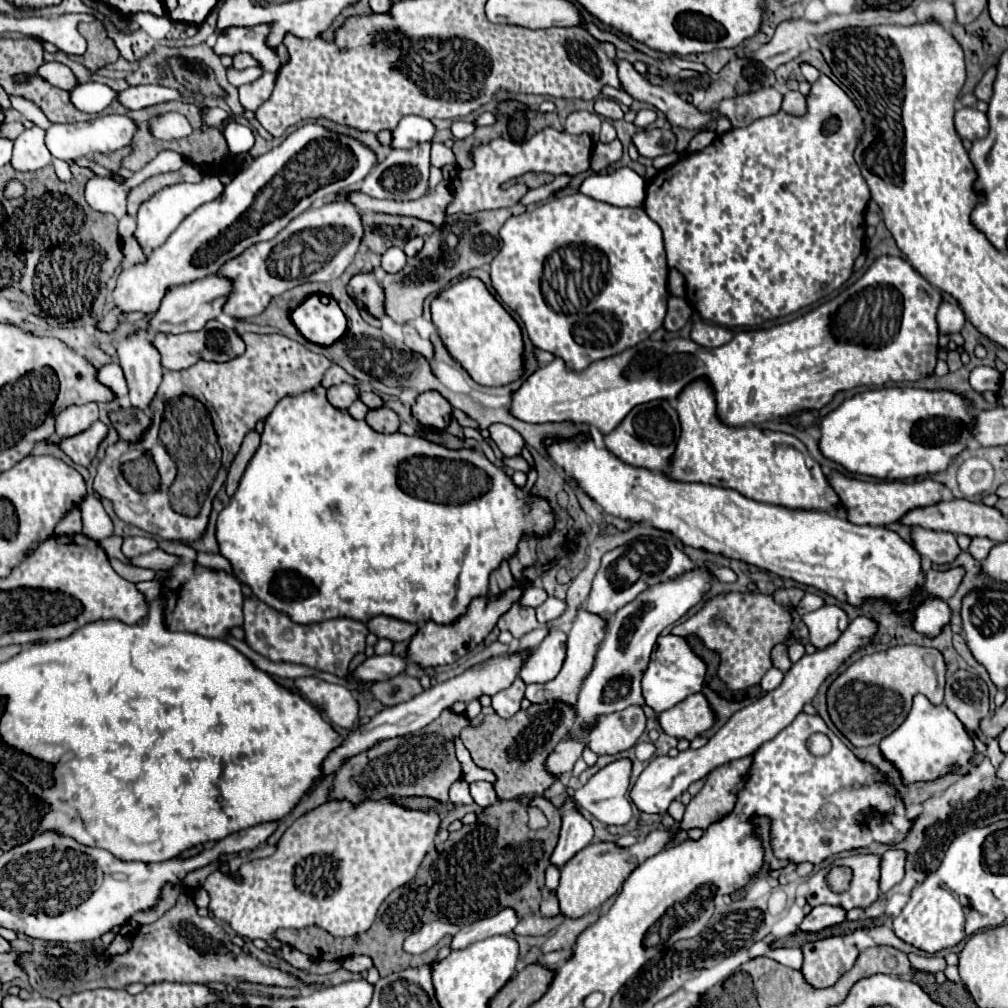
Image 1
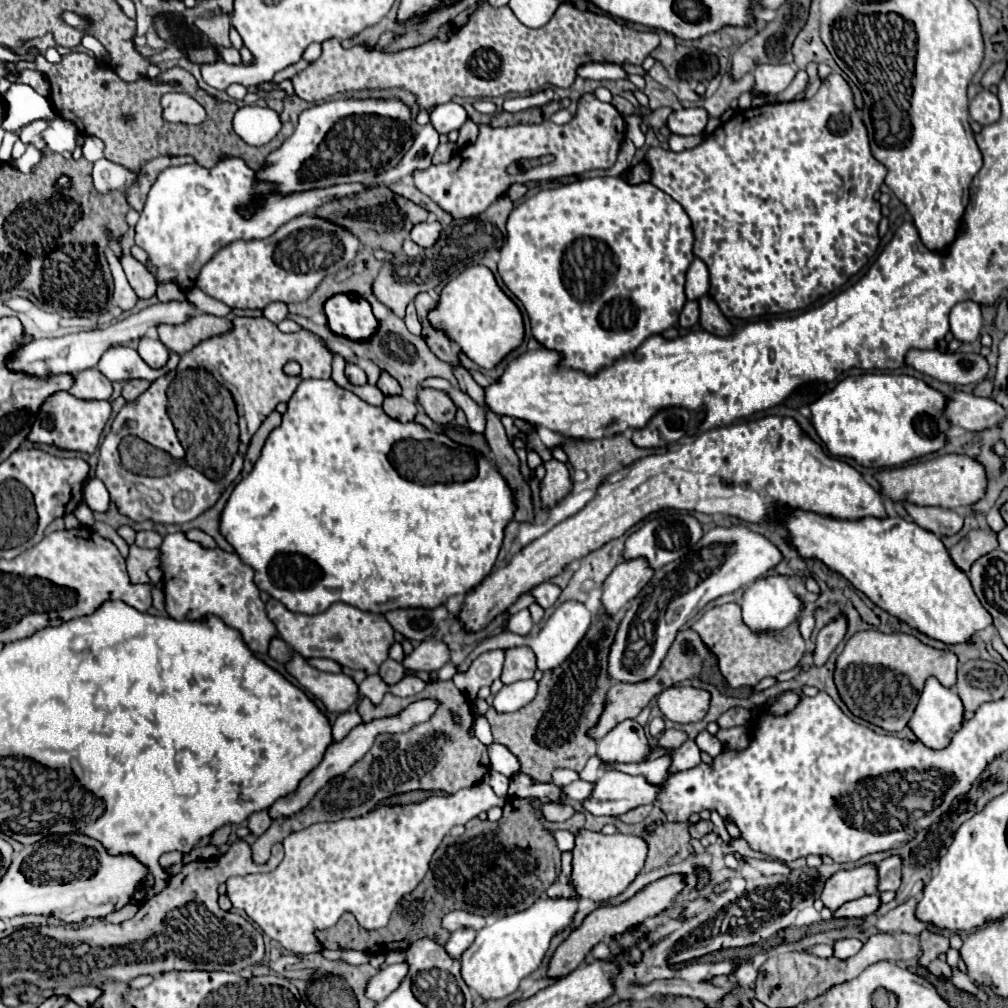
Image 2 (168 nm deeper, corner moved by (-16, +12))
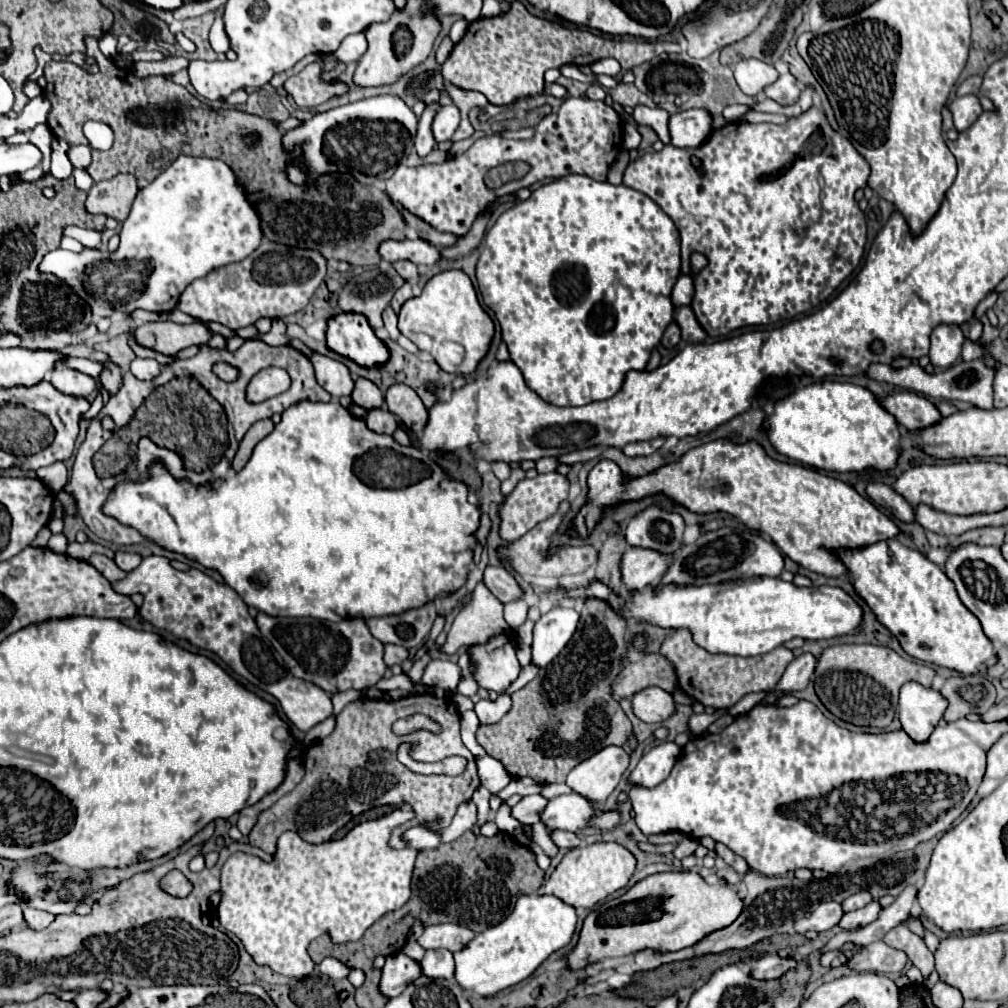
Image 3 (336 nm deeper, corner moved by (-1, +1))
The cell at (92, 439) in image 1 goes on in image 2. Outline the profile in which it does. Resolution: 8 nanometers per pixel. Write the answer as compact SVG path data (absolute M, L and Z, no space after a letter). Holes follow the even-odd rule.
M58 390L54 392L52 396L48 396L42 404L40 411L46 416L42 420L42 426L44 428L30 428L26 440L34 442L34 444L50 444L50 446L56 446L60 450L72 450L72 452L86 452L86 454L94 454L96 446L98 446L98 440L100 440L100 434L112 414L112 408L110 408L110 402L108 400L82 400L82 398L76 398L64 390ZM52 416L56 416L56 428L54 428L54 422L52 422ZM48 430L52 432L48 432Z

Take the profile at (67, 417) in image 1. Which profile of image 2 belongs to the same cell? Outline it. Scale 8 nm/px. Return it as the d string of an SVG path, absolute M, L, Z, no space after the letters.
M90 368L74 378L74 384L68 392L84 400L108 400L112 394L112 382L100 370Z

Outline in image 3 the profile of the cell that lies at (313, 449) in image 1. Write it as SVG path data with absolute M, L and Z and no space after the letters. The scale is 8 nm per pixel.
M301 401L295 403L293 407L285 409L281 413L281 421L275 425L275 429L255 445L255 451L251 455L251 459L247 461L247 465L227 477L225 481L221 481L219 485L215 485L213 493L211 493L211 485L203 485L203 487L193 487L187 481L175 481L159 463L153 465L151 469L151 477L145 483L121 483L115 487L115 491L111 491L103 511L111 517L115 517L117 521L121 521L123 525L131 525L137 531L141 531L141 535L145 535L147 539L157 541L161 547L167 547L171 551L183 553L191 559L197 559L201 565L217 569L225 583L235 589L241 599L251 605L257 607L259 611L273 615L273 617L313 617L313 619L325 619L325 621L337 621L337 615L347 619L347 617L359 617L359 619L369 619L369 617L385 617L385 615L401 615L413 607L423 607L425 603L439 599L439 597L447 597L451 593L455 593L459 587L465 585L467 581L467 573L469 573L469 565L473 561L473 549L477 545L475 539L475 531L479 529L479 519L481 519L481 507L471 503L469 497L469 487L461 481L449 479L449 477L441 477L439 481L435 479L427 479L421 483L415 483L407 489L373 489L367 487L365 483L361 483L357 479L357 475L353 473L353 461L357 457L361 457L365 451L369 451L371 447L389 447L395 449L403 455L415 457L415 459L427 459L425 453L421 453L417 447L409 445L403 447L401 443L397 443L391 435L377 435L375 431L369 431L369 427L365 425L363 419L353 417L341 403L313 403L313 401Z

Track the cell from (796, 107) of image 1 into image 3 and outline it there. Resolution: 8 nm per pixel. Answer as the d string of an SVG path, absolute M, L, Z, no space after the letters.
M785 73L781 75L773 85L765 87L765 95L781 105L791 105L797 101L801 89L797 85L797 79L791 75L791 73Z

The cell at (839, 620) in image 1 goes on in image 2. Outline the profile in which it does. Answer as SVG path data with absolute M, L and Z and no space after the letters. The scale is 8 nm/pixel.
M838 618L838 620L830 622L828 626L824 626L818 632L818 636L816 636L816 648L814 648L814 654L812 654L814 666L824 666L826 664L828 656L842 642L844 634L846 634L846 620L844 618Z

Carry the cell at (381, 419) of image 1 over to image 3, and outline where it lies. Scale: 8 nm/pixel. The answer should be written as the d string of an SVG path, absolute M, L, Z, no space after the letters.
M371 409L367 419L365 419L367 427L375 433L387 433L387 435L393 435L393 431L397 429L397 419L391 411L387 409Z

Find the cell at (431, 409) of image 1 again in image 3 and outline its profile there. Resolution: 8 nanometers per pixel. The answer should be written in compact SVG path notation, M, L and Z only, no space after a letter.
M401 383L389 387L389 391L385 393L385 403L389 405L389 411L397 415L413 433L421 433L425 429L429 411L411 387L405 387Z

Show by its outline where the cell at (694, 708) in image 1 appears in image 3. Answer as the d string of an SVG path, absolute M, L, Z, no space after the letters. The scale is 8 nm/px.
M647 687L639 691L633 699L633 711L635 715L645 723L661 723L675 715L675 701L671 693L659 689L659 687Z

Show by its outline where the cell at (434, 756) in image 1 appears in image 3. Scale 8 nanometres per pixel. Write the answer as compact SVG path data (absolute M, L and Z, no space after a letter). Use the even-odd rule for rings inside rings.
M431 693L407 695L393 703L385 699L369 699L369 697L349 703L337 715L335 731L305 751L303 765L305 765L303 781L289 795L281 797L271 809L259 815L257 825L249 833L249 845L259 847L273 855L277 837L289 829L299 833L301 839L309 843L325 843L333 837L335 831L347 825L347 821L351 821L355 815L379 805L393 805L393 803L411 805L413 811L417 813L415 817L417 823L425 821L431 831L441 833L451 823L457 805L471 799L471 795L479 787L473 755L461 741L459 713L455 709L455 703L449 703L447 699L439 699ZM413 713L425 713L437 719L443 731L439 735L433 735L425 729L419 729L403 737L395 735L391 729L393 723ZM403 741L417 741L419 745L433 745L433 747L447 745L447 755L465 757L467 767L459 777L417 775L409 771L405 765L401 765L395 757L397 747Z

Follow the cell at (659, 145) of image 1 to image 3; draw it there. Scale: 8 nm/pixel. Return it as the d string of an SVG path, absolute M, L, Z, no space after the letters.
M687 109L669 117L671 145L699 147L711 133L711 115L703 109Z

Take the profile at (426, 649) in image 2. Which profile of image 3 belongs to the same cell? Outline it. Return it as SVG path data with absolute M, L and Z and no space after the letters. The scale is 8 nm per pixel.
M431 659L429 665L423 669L423 677L421 677L421 685L429 685L429 687L441 687L441 689L457 689L457 683L461 679L461 671L455 663L451 661L443 661L443 659Z

